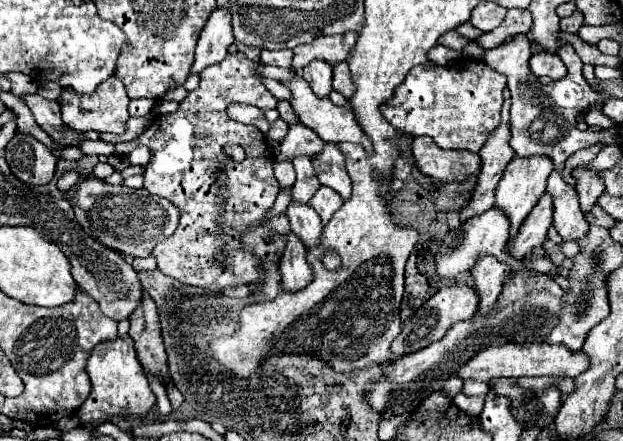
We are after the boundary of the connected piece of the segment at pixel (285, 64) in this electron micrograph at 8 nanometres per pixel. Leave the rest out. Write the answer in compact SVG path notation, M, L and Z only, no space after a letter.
M262 50L260 62L270 64L270 66L280 66L280 68L290 68L292 66L292 58L294 58L292 50L278 50L278 52Z

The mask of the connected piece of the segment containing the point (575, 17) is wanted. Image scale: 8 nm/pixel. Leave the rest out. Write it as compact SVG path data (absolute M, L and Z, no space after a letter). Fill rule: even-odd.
M576 10L572 16L566 16L560 20L560 28L566 32L572 32L572 34L576 34L580 26L582 26L582 12L580 10Z

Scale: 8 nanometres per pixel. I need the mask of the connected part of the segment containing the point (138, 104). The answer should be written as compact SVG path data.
M134 98L130 100L130 116L144 116L152 110L154 106L154 100L146 100L146 98Z

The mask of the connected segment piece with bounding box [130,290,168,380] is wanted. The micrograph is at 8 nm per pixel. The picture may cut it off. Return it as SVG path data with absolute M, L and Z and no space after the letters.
M142 290L142 300L130 318L130 338L134 340L138 358L146 372L156 374L160 380L168 378L166 352L160 334L160 316L154 300Z

